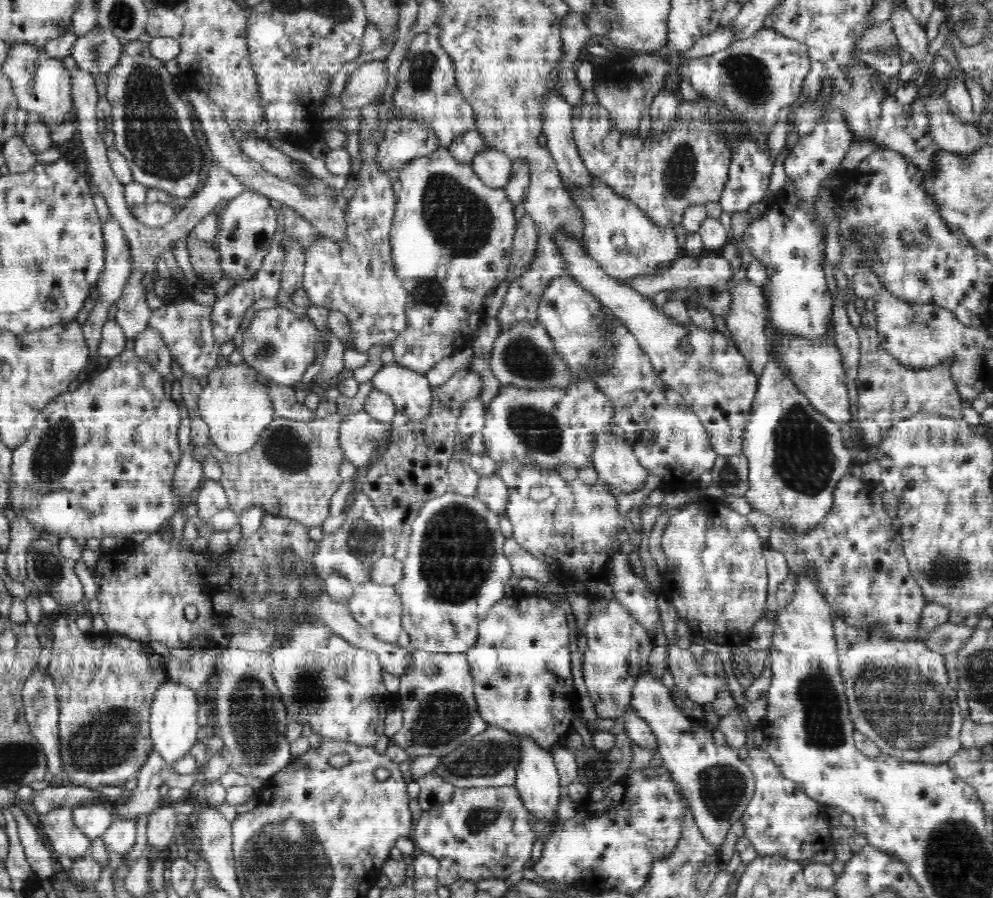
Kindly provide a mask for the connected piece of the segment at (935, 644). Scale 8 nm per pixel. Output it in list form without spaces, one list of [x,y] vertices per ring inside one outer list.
[[[944,623],[930,631],[930,636],[922,640],[928,650],[945,655],[956,652],[965,640],[971,638],[976,627],[964,627],[962,624]]]

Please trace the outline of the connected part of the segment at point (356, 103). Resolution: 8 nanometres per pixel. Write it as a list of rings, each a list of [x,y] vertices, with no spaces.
[[[386,60],[362,63],[348,77],[340,95],[340,104],[346,110],[363,107],[382,96],[386,88]]]

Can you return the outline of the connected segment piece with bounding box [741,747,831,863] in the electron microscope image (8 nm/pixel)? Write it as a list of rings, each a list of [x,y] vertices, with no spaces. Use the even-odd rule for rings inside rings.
[[[754,747],[749,750],[744,761],[752,770],[756,782],[754,794],[741,821],[744,825],[744,837],[750,841],[758,856],[782,855],[788,860],[798,862],[808,859],[808,863],[810,863],[812,857],[818,852],[828,851],[828,844],[831,843],[831,840],[827,836],[828,824],[820,814],[820,803],[800,790],[794,781],[784,777],[776,763],[770,758],[768,751]]]

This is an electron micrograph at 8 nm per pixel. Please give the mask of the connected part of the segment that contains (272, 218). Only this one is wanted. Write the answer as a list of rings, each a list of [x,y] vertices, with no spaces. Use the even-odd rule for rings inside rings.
[[[246,189],[236,198],[227,202],[224,212],[218,219],[218,232],[215,238],[214,246],[218,250],[220,265],[222,265],[222,274],[233,277],[234,282],[237,280],[250,279],[253,274],[262,266],[264,257],[269,253],[272,238],[278,225],[278,214],[270,205],[270,198],[256,191]]]

